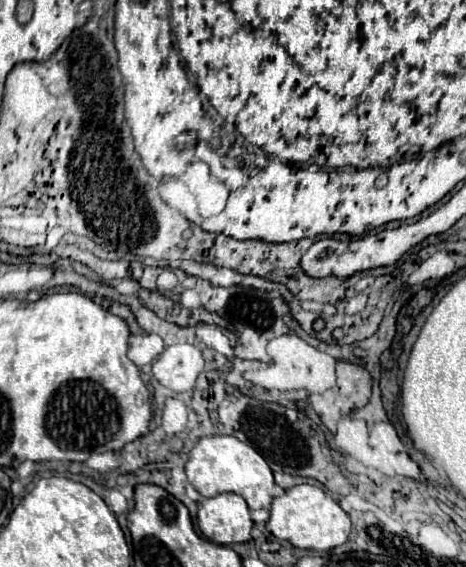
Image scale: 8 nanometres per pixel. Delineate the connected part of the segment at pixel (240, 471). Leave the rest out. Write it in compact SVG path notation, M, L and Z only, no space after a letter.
M205 436L195 448L189 452L189 460L185 464L185 472L189 482L195 486L199 494L205 498L213 498L223 492L233 492L245 498L251 510L269 508L273 500L273 472L263 456L249 444L241 442L235 436Z

